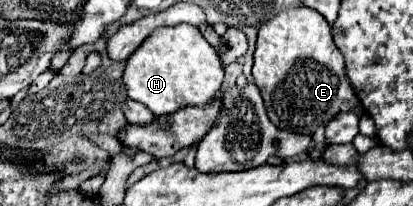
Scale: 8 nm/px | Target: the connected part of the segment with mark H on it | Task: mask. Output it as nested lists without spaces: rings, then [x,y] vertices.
[[[190,24],[154,30],[142,46],[128,58],[124,84],[128,96],[148,106],[156,116],[174,114],[182,106],[206,106],[222,86],[224,66],[218,52],[206,42],[202,32]]]

